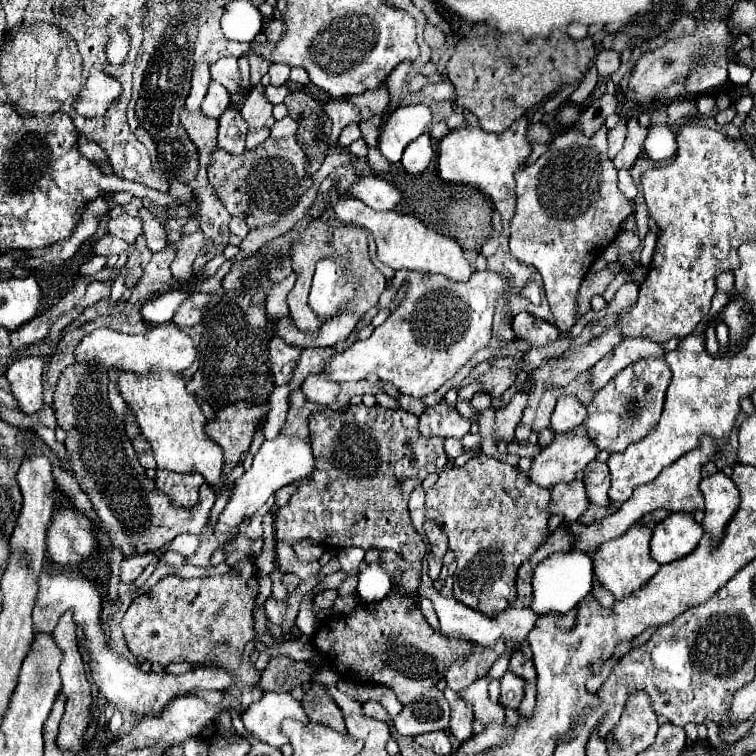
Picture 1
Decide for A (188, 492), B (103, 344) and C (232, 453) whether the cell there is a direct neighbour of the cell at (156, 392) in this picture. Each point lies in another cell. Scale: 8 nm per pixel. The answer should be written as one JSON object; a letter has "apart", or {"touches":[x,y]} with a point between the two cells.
{"A":{"touches":[182,472]},"B":{"touches":[136,373]},"C":{"touches":[215,442]}}

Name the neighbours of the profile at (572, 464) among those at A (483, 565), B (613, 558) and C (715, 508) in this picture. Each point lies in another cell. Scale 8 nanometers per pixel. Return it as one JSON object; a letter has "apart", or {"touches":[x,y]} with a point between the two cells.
{"A":{"touches":[536,484]},"B":"apart","C":"apart"}

